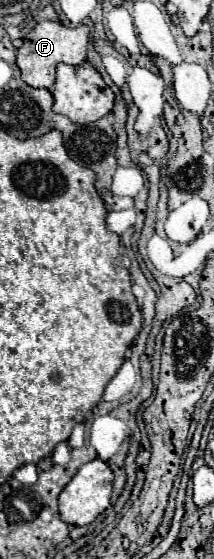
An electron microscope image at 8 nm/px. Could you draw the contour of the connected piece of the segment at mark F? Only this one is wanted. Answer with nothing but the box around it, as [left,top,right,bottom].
[16,22,88,88]

